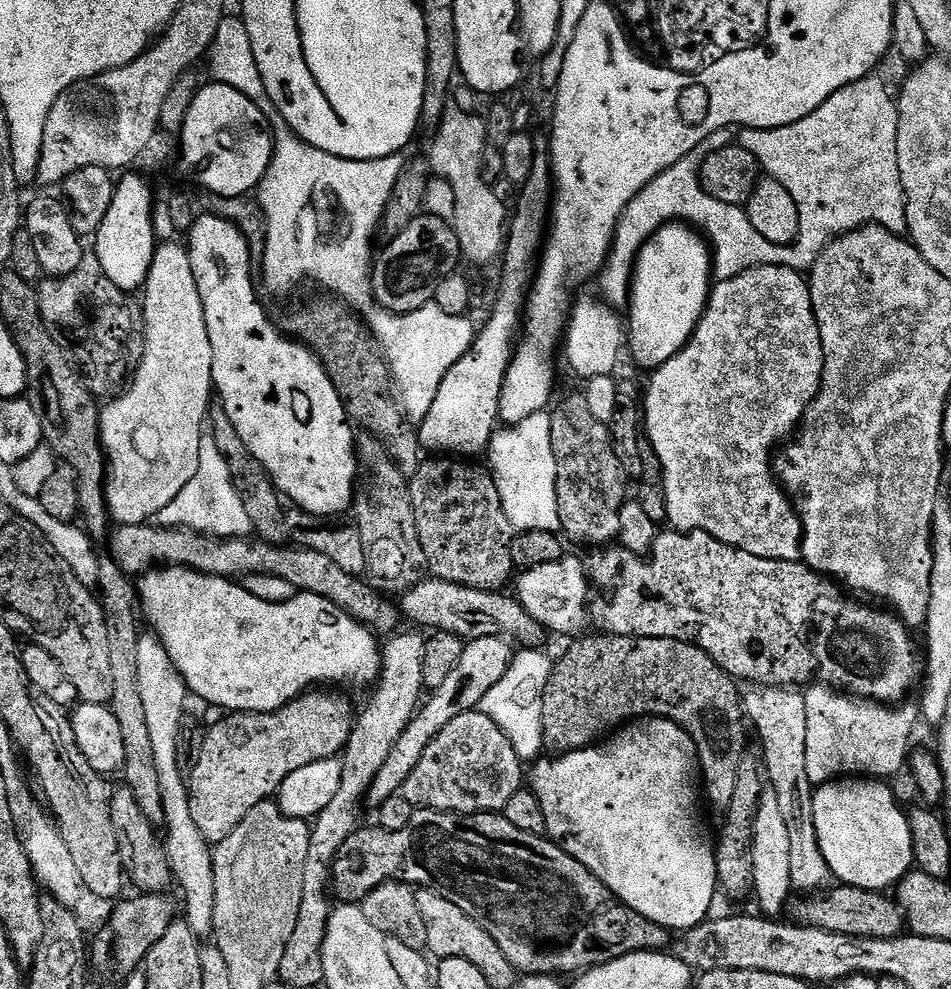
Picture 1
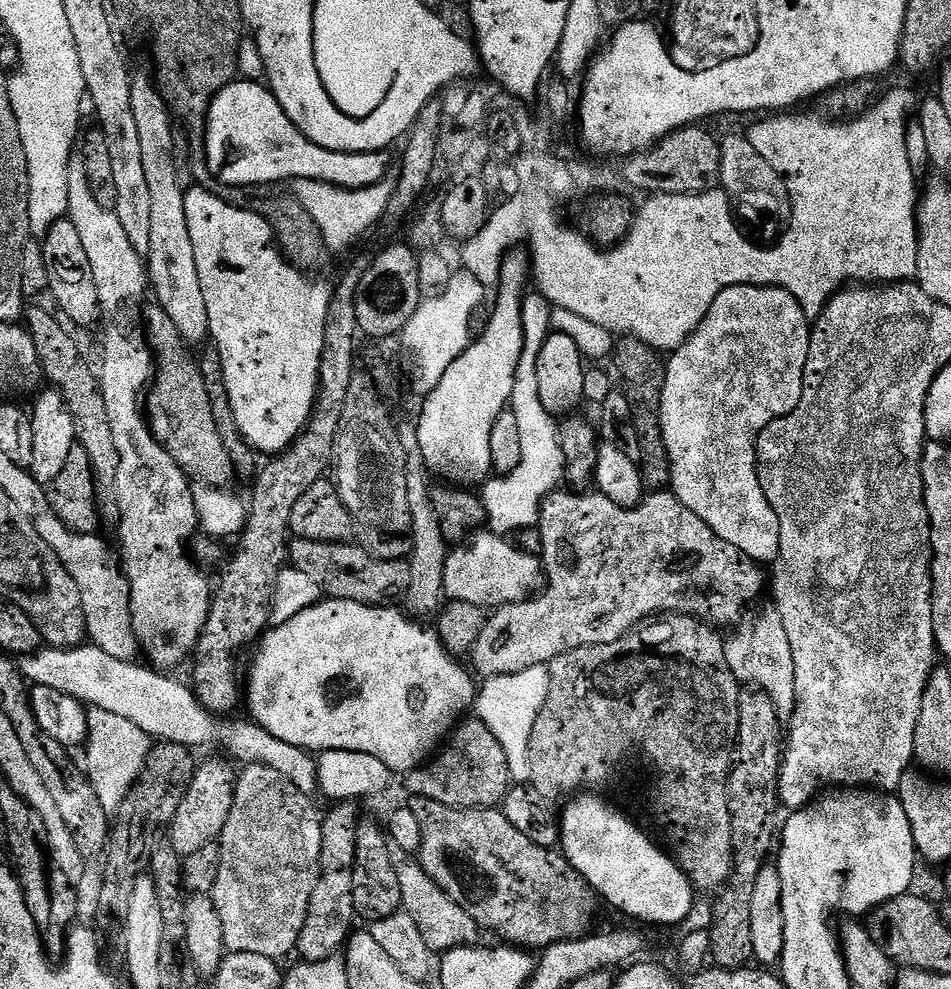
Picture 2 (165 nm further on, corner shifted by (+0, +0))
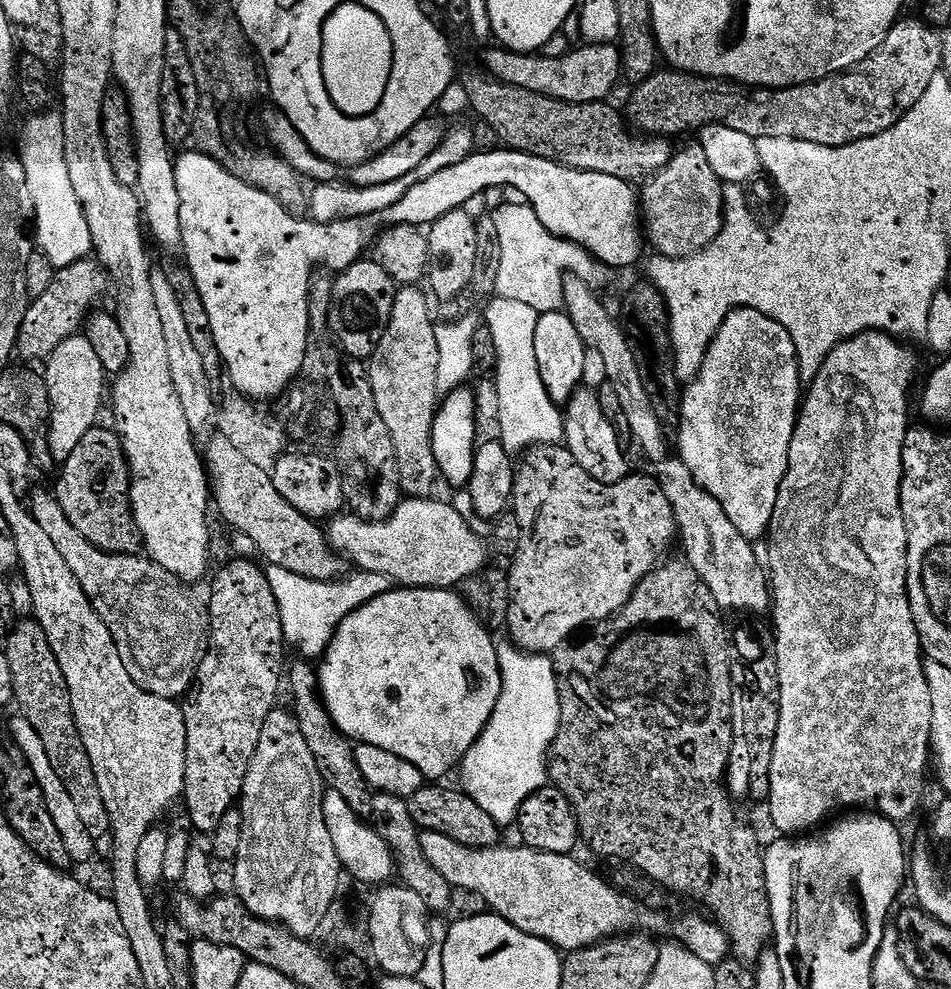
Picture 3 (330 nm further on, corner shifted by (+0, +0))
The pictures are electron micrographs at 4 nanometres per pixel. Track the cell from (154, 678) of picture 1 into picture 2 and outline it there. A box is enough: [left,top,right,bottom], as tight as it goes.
[67,158,213,670]

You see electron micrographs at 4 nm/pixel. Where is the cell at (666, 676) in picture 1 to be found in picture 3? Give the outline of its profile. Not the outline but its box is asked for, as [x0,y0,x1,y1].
[548,558,773,966]

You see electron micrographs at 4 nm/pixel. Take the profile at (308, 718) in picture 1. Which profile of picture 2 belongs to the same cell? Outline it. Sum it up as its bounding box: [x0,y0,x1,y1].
[170,760,237,858]

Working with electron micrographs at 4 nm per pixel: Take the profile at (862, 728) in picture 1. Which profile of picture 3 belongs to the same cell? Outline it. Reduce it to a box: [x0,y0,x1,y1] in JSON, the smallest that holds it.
[766,332,932,834]

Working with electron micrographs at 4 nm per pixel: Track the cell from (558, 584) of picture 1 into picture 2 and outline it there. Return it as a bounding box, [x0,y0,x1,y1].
[444,530,544,610]

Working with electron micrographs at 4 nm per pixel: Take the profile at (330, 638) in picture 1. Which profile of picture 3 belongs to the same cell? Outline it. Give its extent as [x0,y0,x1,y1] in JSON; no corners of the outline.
[318,587,502,782]

